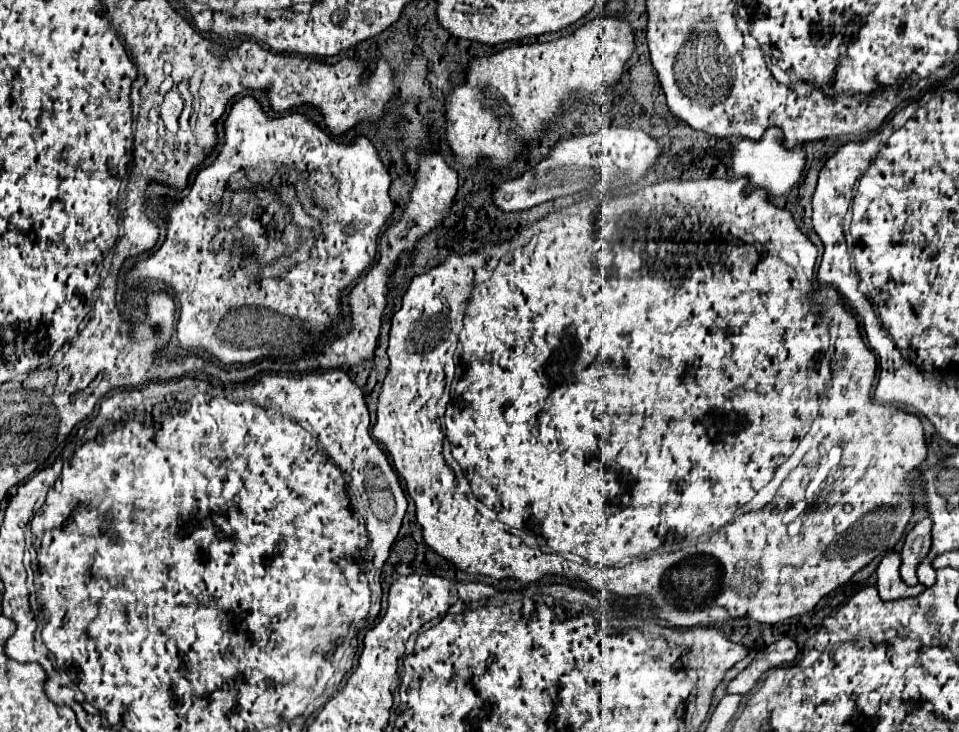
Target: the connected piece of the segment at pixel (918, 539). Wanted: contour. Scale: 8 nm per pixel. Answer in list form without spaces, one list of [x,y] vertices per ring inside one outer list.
[[[920,519],[914,525],[914,529],[906,535],[906,541],[904,541],[904,547],[900,553],[902,555],[900,575],[902,575],[904,583],[908,583],[908,585],[918,583],[916,569],[928,555],[930,547],[932,547],[932,519]]]

